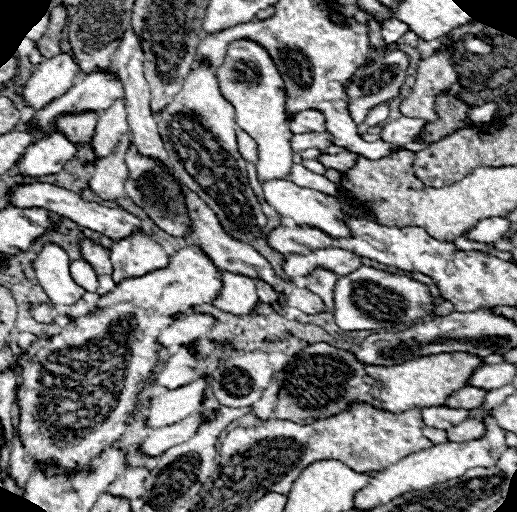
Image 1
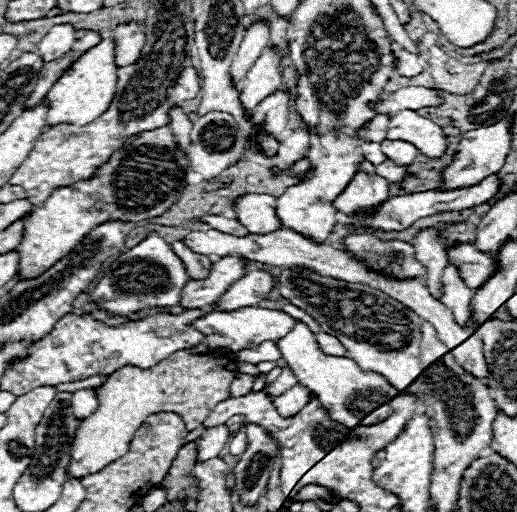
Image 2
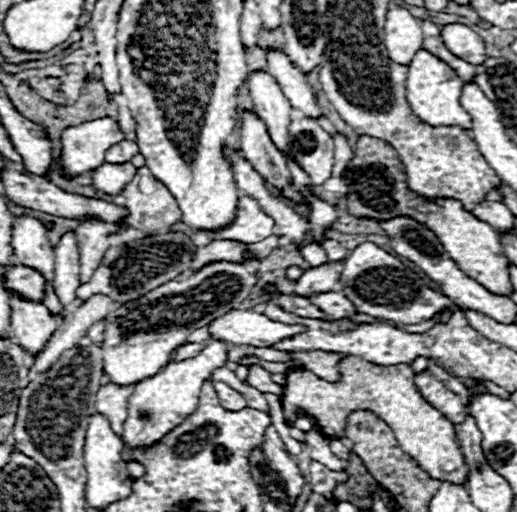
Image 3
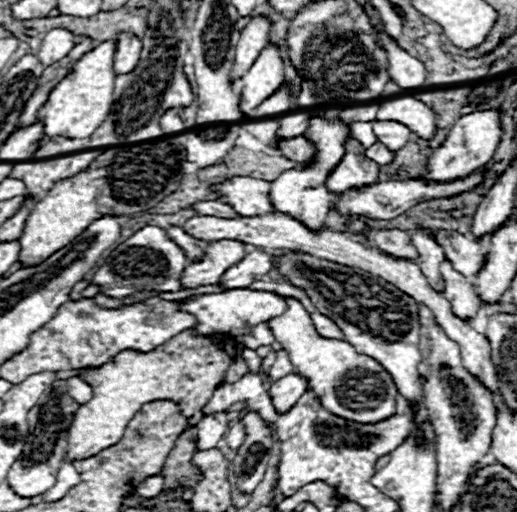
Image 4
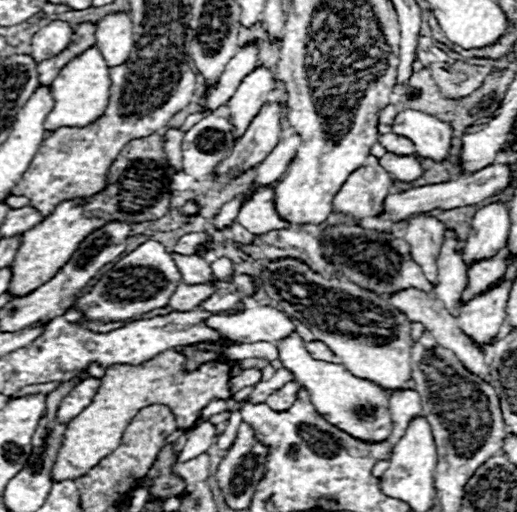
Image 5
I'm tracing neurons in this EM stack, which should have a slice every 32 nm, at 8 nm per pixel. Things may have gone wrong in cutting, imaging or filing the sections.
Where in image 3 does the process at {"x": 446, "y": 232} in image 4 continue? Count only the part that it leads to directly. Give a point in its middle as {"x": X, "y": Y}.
{"x": 27, "y": 282}

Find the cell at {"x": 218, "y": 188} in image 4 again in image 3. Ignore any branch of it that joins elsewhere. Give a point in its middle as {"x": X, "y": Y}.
{"x": 251, "y": 225}

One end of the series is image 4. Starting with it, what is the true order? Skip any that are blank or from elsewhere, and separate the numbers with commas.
4, 2, 1, 5, 3

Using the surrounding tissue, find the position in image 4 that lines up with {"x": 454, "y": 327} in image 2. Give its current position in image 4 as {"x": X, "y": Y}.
{"x": 454, "y": 318}

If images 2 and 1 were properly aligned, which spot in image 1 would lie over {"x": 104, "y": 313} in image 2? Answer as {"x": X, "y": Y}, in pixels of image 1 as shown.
{"x": 425, "y": 293}

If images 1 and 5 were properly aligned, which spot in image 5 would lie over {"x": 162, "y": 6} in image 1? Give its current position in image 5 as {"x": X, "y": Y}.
{"x": 475, "y": 417}

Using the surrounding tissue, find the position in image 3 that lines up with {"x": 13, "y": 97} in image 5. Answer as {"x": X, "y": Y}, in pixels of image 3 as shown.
{"x": 503, "y": 96}

